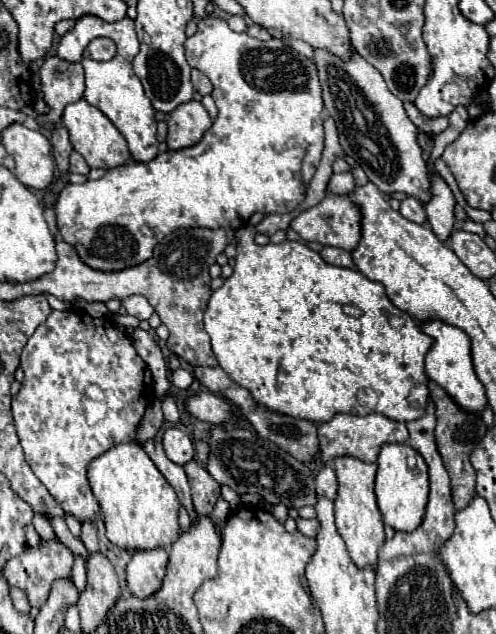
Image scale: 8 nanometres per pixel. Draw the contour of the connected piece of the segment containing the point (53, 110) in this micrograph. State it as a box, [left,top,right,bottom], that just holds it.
[37,56,85,130]

